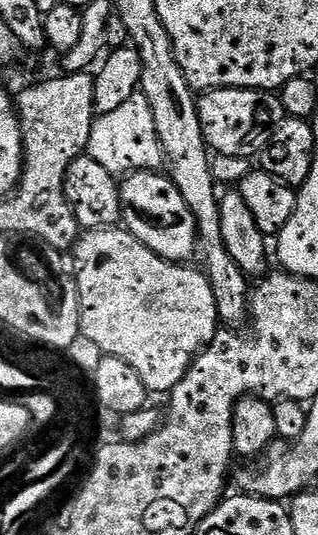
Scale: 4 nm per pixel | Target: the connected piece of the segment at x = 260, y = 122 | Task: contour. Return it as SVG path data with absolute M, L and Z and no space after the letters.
M229 87L199 94L197 101L200 129L206 138L206 146L215 156L223 155L226 159L250 159L253 155L254 158L261 156L270 140L275 138L277 131L274 130L281 125L282 119L287 118L281 98L272 91L253 91L243 87Z

